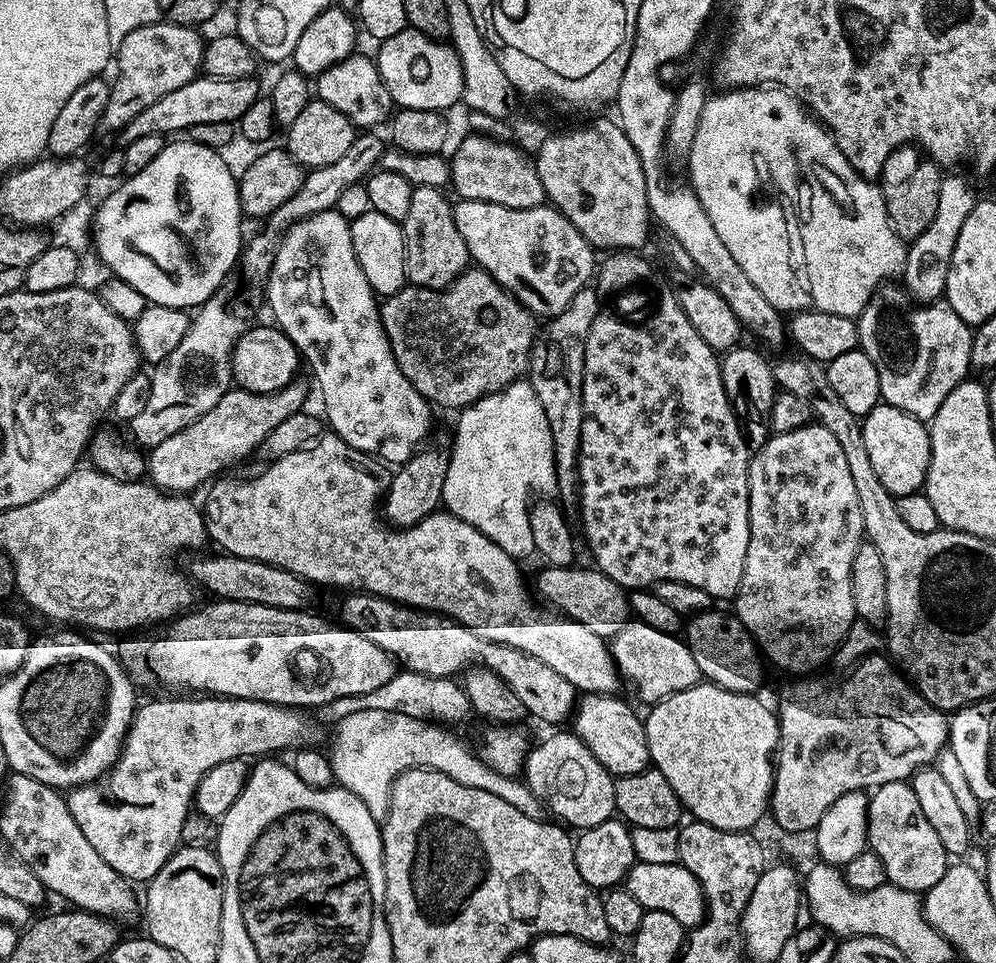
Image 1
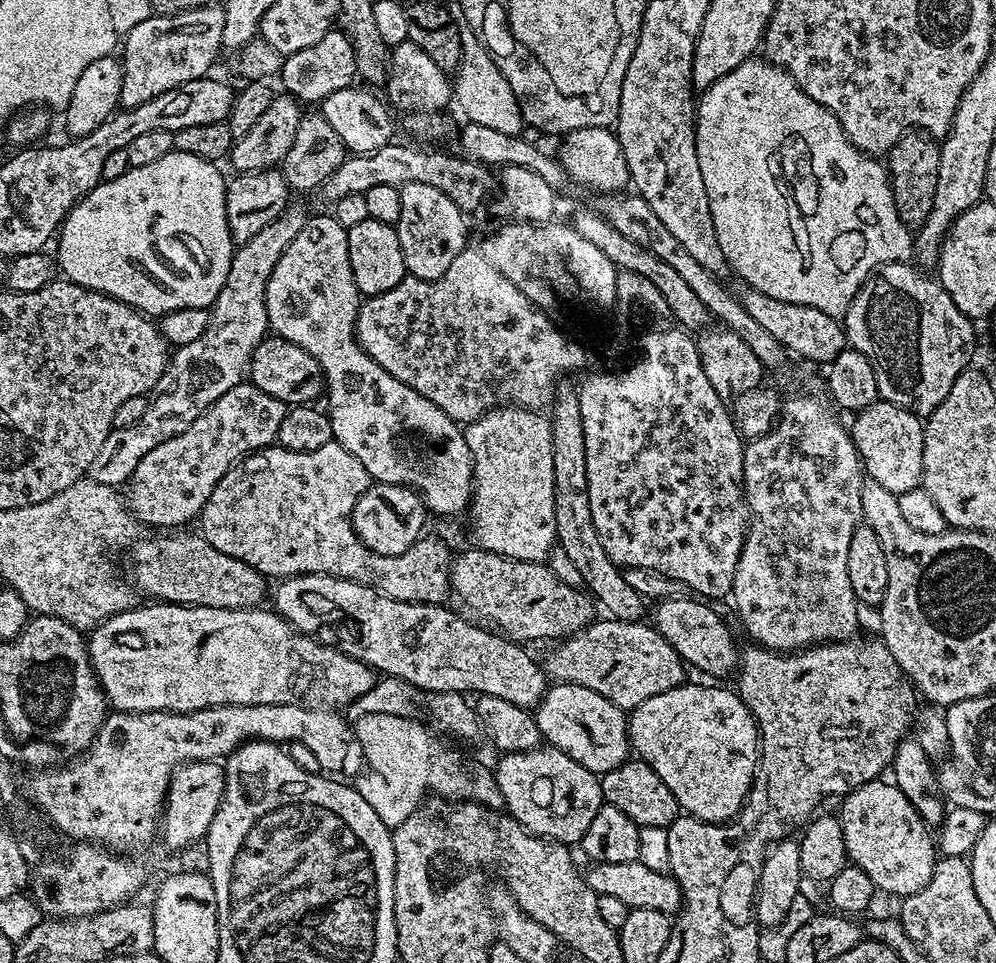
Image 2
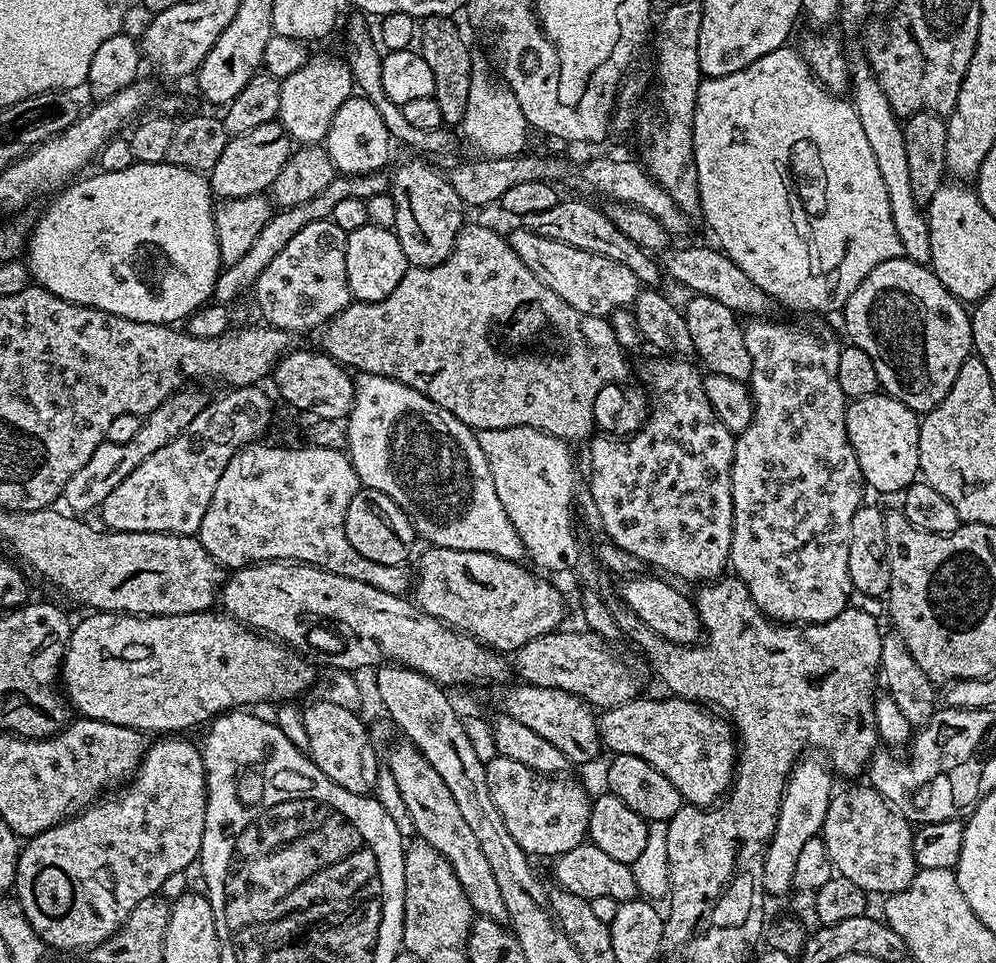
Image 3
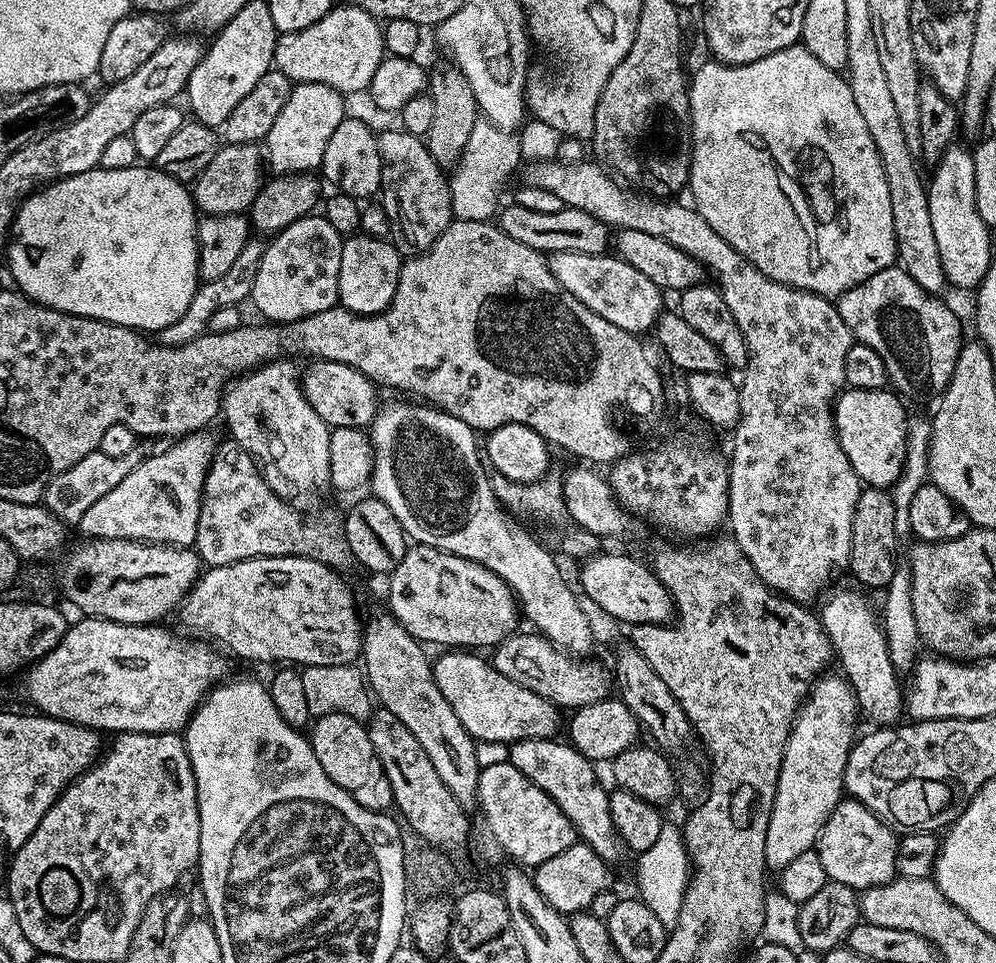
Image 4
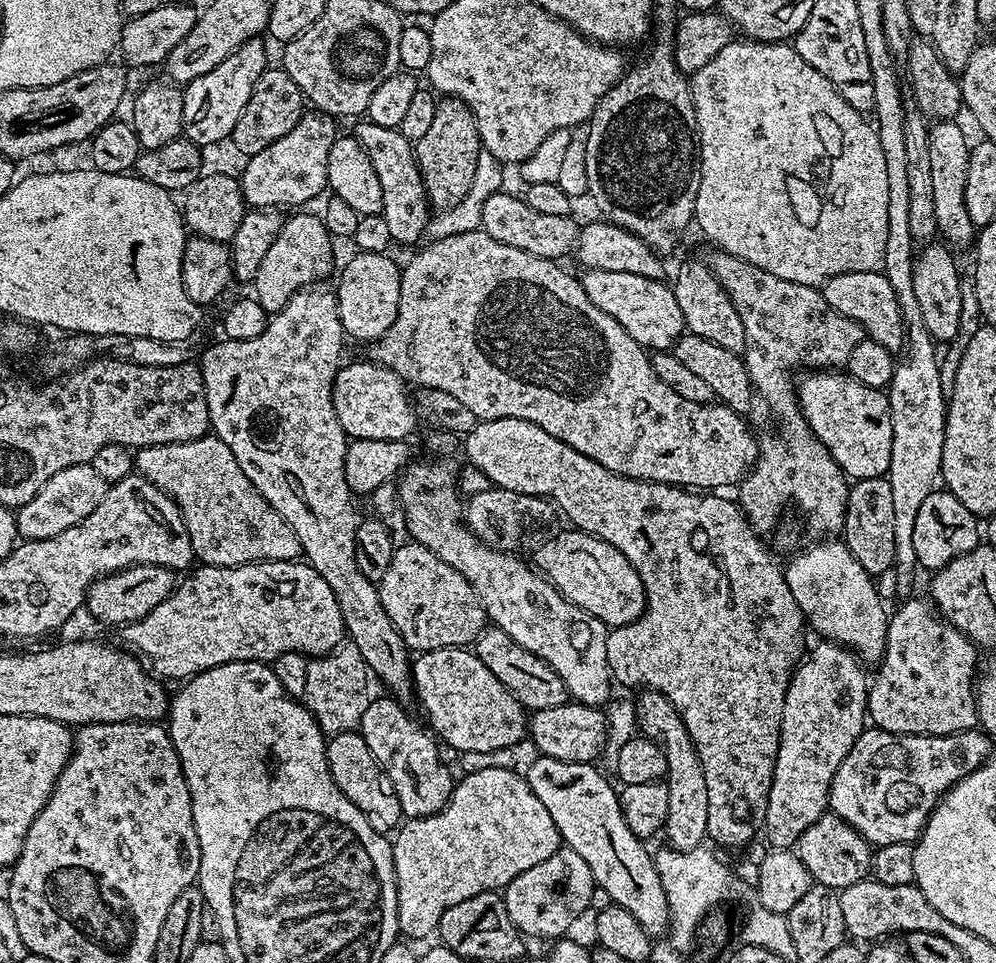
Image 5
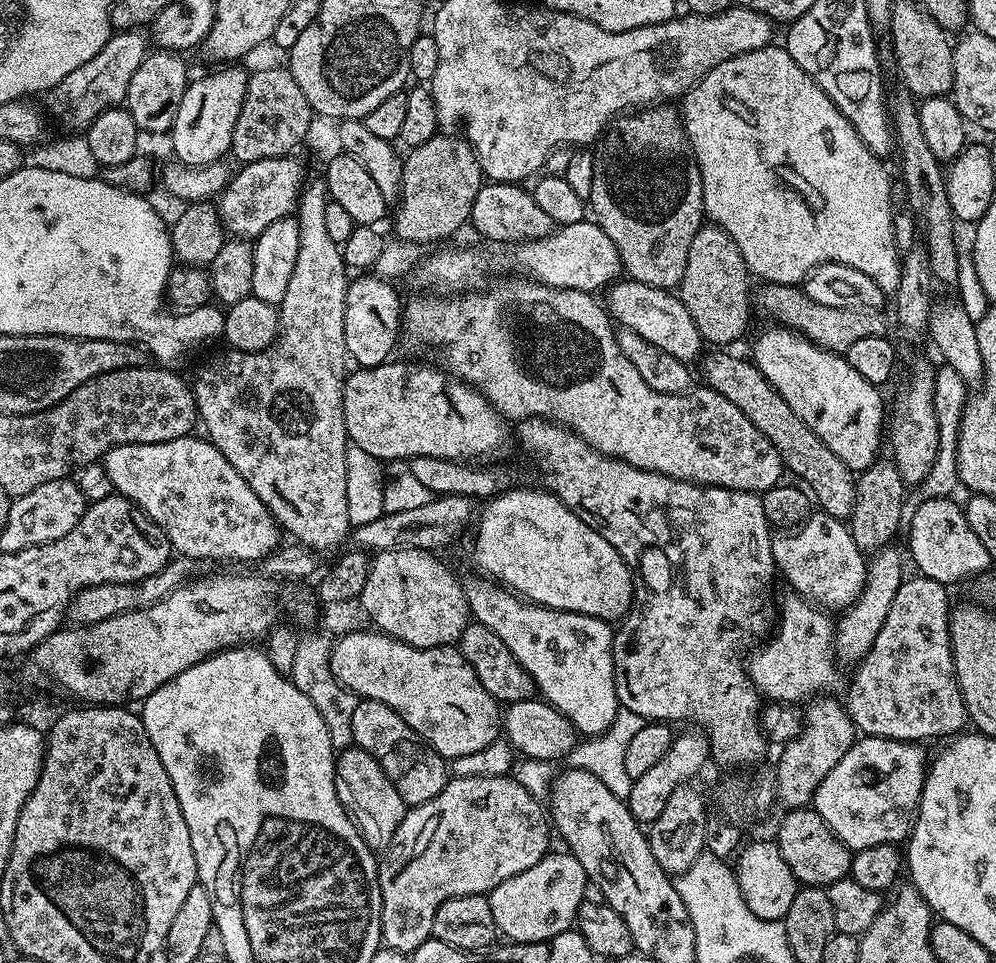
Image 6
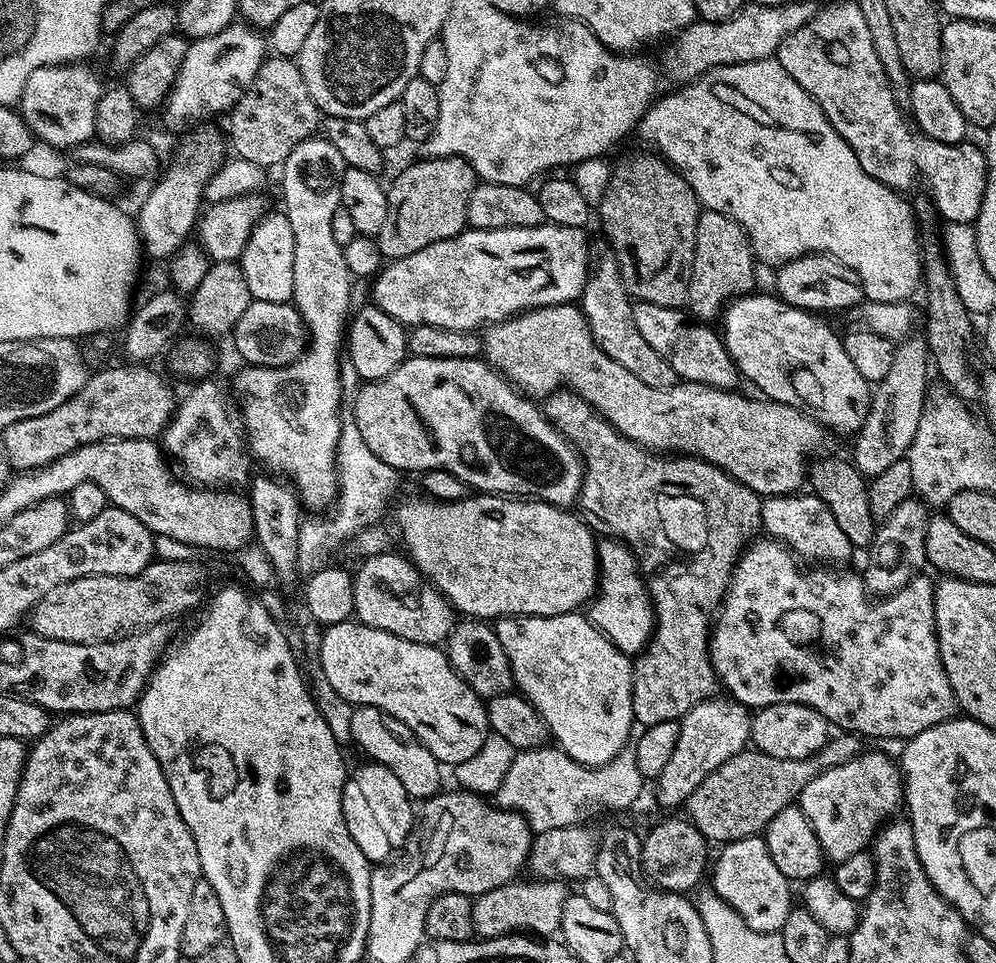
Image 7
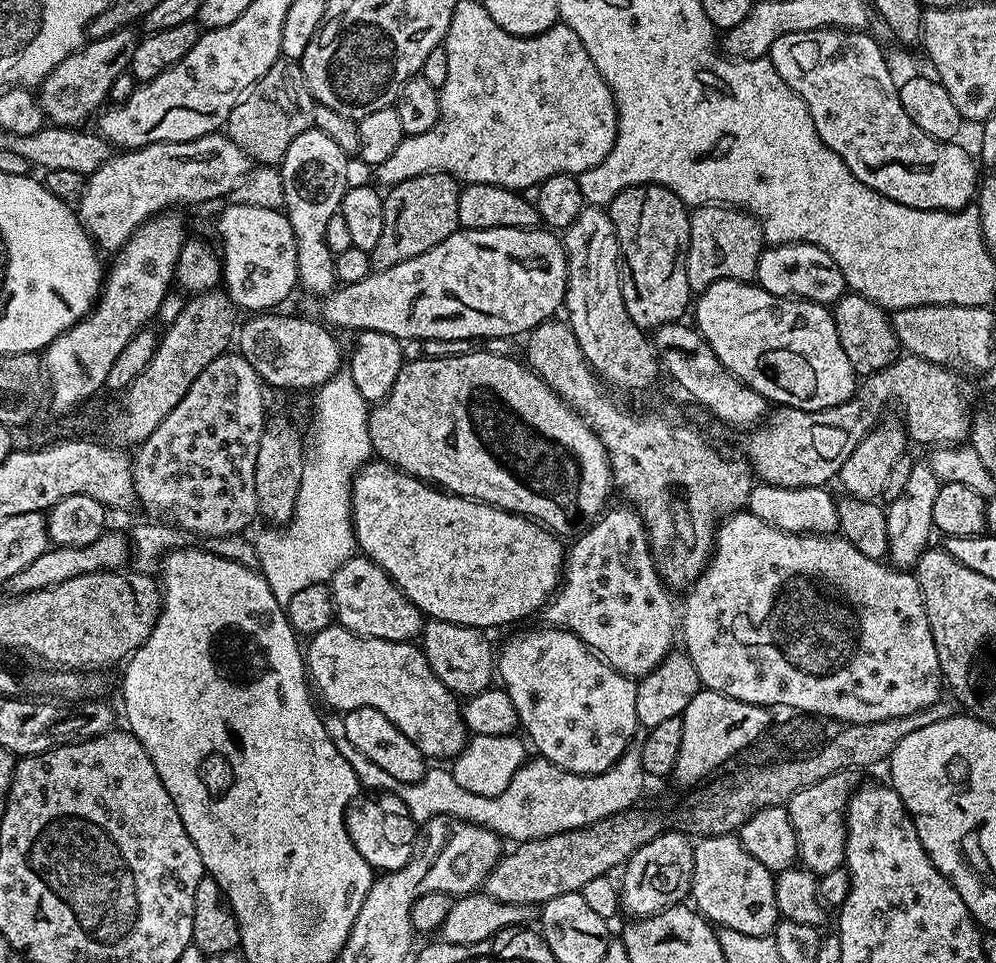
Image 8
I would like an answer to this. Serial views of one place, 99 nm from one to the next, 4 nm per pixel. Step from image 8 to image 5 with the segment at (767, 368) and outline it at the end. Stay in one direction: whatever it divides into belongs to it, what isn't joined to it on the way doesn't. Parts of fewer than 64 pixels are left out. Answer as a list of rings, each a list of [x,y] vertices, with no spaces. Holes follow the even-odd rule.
[[[812,370],[798,384],[798,399],[813,434],[853,481],[887,477],[894,442],[887,395],[858,382],[844,370]]]

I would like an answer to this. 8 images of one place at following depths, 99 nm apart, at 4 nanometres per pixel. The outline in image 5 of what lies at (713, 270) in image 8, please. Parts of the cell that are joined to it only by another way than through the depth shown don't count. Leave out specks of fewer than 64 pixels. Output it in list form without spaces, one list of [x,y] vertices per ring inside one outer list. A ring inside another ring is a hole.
[[[692,260],[680,268],[676,276],[676,284],[671,285],[674,298],[684,311],[684,323],[687,331],[698,338],[706,338],[706,342],[714,342],[714,346],[722,346],[722,350],[743,353],[746,346],[746,330],[742,326],[742,318],[738,318],[738,310],[734,302],[726,294],[726,290],[714,278],[707,263]]]

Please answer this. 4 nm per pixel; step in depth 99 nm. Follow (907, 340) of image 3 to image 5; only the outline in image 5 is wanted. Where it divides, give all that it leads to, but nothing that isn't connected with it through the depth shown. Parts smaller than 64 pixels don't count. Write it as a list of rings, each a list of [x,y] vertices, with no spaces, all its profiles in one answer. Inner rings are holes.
[[[883,271],[878,272],[847,272],[830,277],[822,285],[826,302],[838,310],[846,318],[858,322],[864,327],[867,339],[882,342],[886,350],[893,354],[899,353],[906,344],[904,315],[900,312],[898,298],[894,294],[894,286],[885,278]]]

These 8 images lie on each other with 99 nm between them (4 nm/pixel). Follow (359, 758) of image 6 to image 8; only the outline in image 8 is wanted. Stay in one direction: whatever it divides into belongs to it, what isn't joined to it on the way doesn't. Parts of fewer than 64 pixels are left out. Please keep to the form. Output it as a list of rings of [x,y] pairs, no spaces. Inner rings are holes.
[[[372,794],[368,798],[369,800],[361,799],[353,803],[348,809],[348,815],[344,817],[344,824],[358,854],[366,858],[373,870],[379,870],[381,873],[396,872],[402,866],[406,866],[406,862],[410,862],[412,845],[415,844],[418,835],[418,824],[397,796]]]

